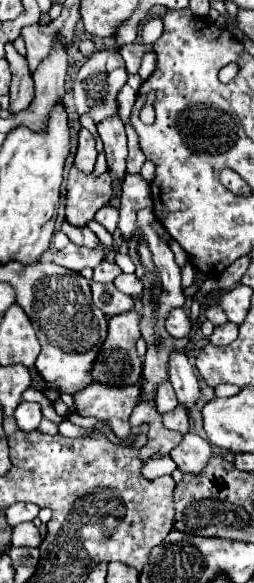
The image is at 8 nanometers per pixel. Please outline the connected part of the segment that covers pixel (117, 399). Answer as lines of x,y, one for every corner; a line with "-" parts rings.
94,382
90,384
80,396
74,396
76,412
80,416
94,416
100,420
108,420
112,432
118,438
126,438
130,434
128,418
132,408
140,400
142,382
136,384
122,384
122,386
108,386

